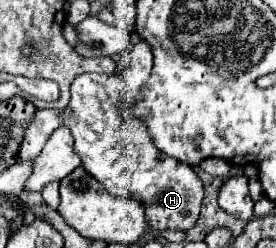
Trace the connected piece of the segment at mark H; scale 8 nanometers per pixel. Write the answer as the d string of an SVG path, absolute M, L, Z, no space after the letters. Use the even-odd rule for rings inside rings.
M145 41L133 47L130 58L130 68L123 77L119 73L111 77L103 77L99 73L79 75L71 85L71 103L63 111L61 119L75 137L73 149L81 159L81 167L95 177L109 195L139 199L145 207L147 223L155 229L187 231L199 219L203 183L189 165L173 157L165 157L165 153L153 145L143 123L133 119L123 123L119 117L119 101L125 101L125 97L131 101L153 67L153 55Z

